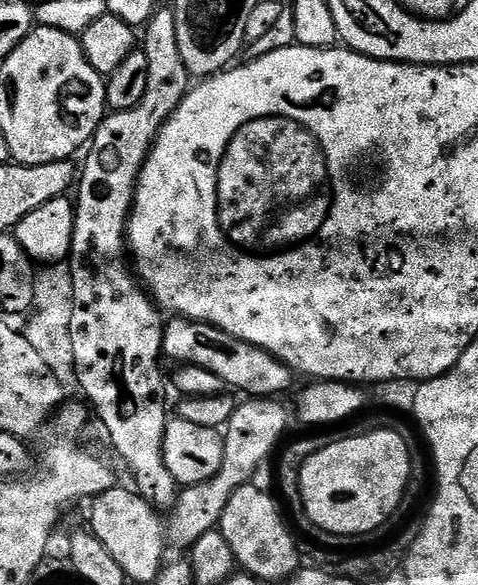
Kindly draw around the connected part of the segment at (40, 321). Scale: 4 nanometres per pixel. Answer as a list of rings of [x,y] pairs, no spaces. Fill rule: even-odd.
[[[55,262],[54,265],[42,266],[36,272],[34,303],[28,319],[29,323],[23,329],[24,337],[29,339],[29,343],[36,348],[37,355],[48,364],[54,377],[65,389],[76,388],[78,386],[76,359],[70,335],[70,324],[73,319],[73,281],[70,262]]]

